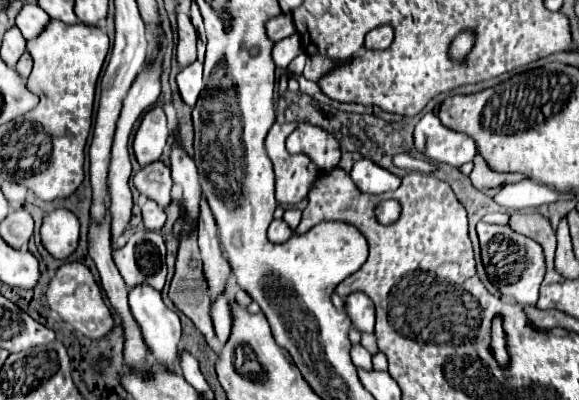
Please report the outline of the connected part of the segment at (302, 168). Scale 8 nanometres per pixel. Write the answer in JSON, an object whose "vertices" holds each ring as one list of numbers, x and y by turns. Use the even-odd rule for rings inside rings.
{"vertices":[[296,123,274,125,266,135,266,153,274,165,278,203,300,203,318,177,318,167,306,155,290,155,284,147]]}

